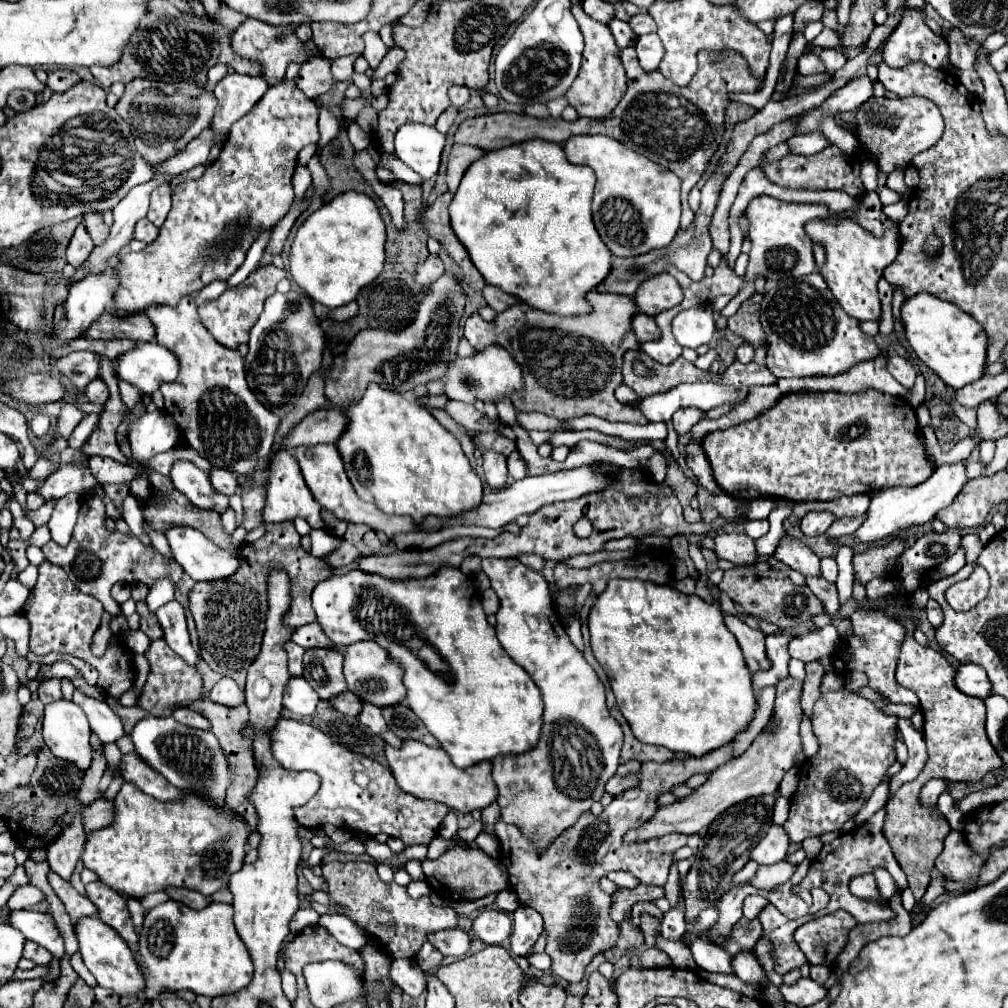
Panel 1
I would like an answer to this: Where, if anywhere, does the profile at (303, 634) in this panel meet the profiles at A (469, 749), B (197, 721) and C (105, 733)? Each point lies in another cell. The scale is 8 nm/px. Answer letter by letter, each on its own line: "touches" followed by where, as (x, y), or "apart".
A: touches (327, 635)
B: apart
C: apart

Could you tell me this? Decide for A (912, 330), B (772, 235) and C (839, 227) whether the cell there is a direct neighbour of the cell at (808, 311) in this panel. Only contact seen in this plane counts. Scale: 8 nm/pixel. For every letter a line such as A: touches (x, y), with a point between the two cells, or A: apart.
A: apart
B: touches (796, 277)
C: touches (836, 298)

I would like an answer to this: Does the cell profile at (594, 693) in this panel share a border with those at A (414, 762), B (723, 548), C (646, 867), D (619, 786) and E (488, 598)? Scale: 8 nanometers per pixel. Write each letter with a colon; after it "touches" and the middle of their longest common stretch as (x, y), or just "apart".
A: touches (494, 782)
B: apart
C: touches (529, 842)
D: touches (607, 781)
E: touches (498, 598)

